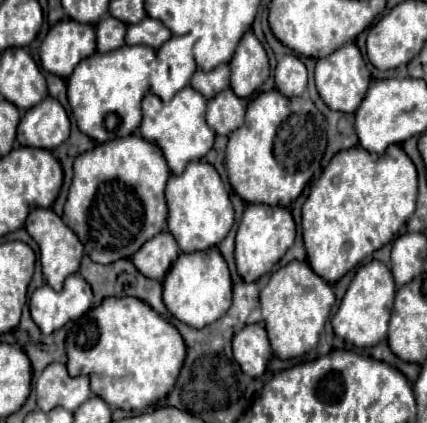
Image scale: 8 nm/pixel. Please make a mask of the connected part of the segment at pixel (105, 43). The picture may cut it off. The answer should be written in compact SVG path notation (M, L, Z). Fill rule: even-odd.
M104 16L96 24L96 52L110 52L112 48L124 46L124 36L126 36L126 24L112 16Z

